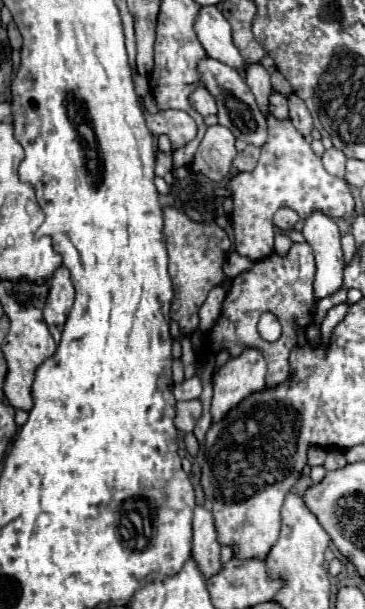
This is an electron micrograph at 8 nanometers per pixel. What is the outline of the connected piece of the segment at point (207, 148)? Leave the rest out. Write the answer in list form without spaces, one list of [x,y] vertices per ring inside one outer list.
[[[221,124],[209,126],[191,164],[191,172],[205,174],[211,180],[223,180],[229,174],[231,162],[237,154],[233,144],[235,136],[231,130]]]

